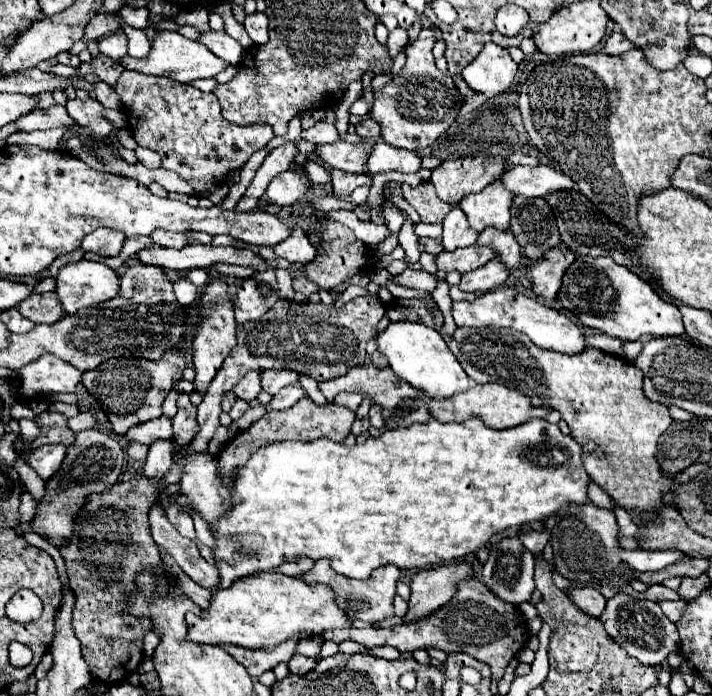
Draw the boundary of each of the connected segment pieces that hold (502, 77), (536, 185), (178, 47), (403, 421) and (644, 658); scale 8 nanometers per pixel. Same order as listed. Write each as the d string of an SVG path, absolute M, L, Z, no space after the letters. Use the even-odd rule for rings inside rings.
M487 43L483 51L471 61L463 71L463 79L471 89L483 93L485 97L495 97L509 89L519 65L511 59L505 47L497 43Z
M509 165L503 175L499 177L505 189L509 189L513 195L523 197L545 197L547 193L555 189L571 189L571 177L549 167L549 165L537 165L537 167L525 167L525 165Z
M163 31L163 33L157 33L153 43L151 43L151 51L145 59L135 59L135 57L129 57L125 55L121 59L121 65L125 69L133 69L133 71L139 71L139 73L145 73L145 75L157 75L157 77L171 77L179 83L191 83L195 79L207 79L207 77L215 77L219 71L225 71L229 67L227 61L221 61L217 55L213 55L203 43L199 41L191 41L179 33L173 33L173 31Z
M373 363L359 365L359 367L351 369L343 377L335 377L331 381L319 383L319 389L327 397L327 401L333 401L339 393L361 393L371 403L381 405L383 407L383 419L385 419L383 429L399 429L399 427L409 427L413 423L429 423L431 421L429 403L433 399L425 391L413 389L407 381L397 379L395 373L391 373L391 369L387 369L387 367L385 369L377 369ZM397 405L399 405L399 413L397 413Z
M617 593L607 601L607 607L601 613L599 621L607 629L607 635L621 649L625 649L631 657L639 659L643 665L659 665L671 651L679 647L677 627L663 615L661 607L653 601L639 601L627 593Z

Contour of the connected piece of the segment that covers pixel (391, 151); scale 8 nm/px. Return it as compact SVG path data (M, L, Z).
M375 143L367 159L367 169L371 175L383 173L383 171L415 173L421 169L421 157L415 151L403 151L387 143Z

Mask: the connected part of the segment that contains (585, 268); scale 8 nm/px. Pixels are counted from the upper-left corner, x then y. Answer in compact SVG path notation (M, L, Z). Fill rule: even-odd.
M577 257L567 269L559 293L565 309L579 313L577 319L601 333L621 341L637 341L643 337L685 335L679 307L655 295L655 289L627 267L617 265L611 257Z

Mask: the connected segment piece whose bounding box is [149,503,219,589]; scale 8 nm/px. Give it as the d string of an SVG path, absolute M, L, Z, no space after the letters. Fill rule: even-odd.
M155 503L151 505L151 509L149 509L149 527L151 527L153 541L159 547L163 547L193 581L197 581L199 585L203 585L207 589L217 587L219 571L201 557L197 545L191 539L183 537L169 523L161 505L155 505Z

